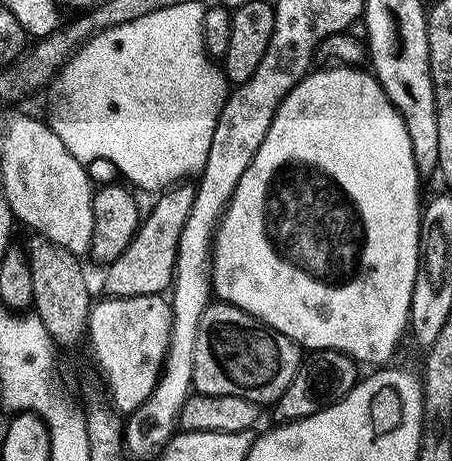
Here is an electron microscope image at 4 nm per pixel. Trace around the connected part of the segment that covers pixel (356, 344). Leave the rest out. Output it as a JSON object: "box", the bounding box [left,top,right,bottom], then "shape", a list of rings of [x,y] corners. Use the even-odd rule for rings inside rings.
{"box":[210,65,421,364],"shape":[[[328,65],[327,70],[316,69],[314,72],[302,78],[298,84],[285,96],[285,100],[275,109],[273,116],[273,124],[269,124],[269,128],[265,132],[265,140],[261,140],[261,148],[257,148],[257,156],[253,156],[253,160],[249,164],[249,168],[245,168],[245,176],[241,176],[241,180],[237,184],[237,188],[233,192],[231,202],[227,205],[227,209],[223,211],[223,216],[219,220],[218,226],[215,228],[215,240],[211,251],[211,268],[210,268],[210,286],[214,297],[221,302],[228,302],[237,308],[241,308],[245,312],[249,312],[253,317],[259,318],[267,323],[277,332],[281,332],[285,336],[289,336],[289,340],[293,340],[304,351],[314,352],[316,350],[336,350],[342,354],[348,354],[354,358],[356,363],[363,362],[379,362],[375,364],[387,364],[391,357],[395,354],[395,349],[399,346],[399,341],[403,338],[403,330],[408,329],[409,323],[407,313],[411,310],[411,293],[413,292],[413,280],[417,276],[417,264],[419,263],[419,216],[421,213],[421,198],[419,202],[419,181],[421,175],[417,164],[413,160],[413,144],[409,144],[409,132],[405,132],[405,120],[401,120],[401,116],[393,108],[393,104],[385,96],[385,92],[381,88],[381,84],[376,80],[374,73],[368,72],[363,68],[353,66],[333,66]]]}

